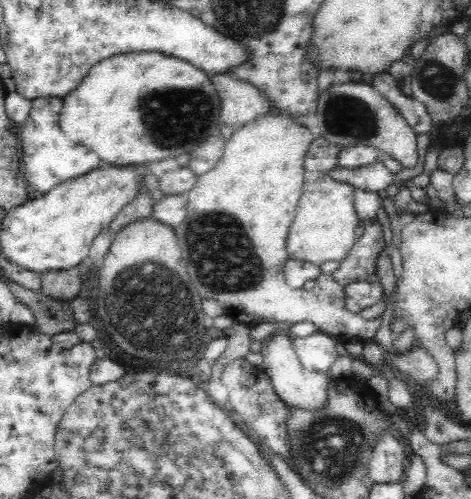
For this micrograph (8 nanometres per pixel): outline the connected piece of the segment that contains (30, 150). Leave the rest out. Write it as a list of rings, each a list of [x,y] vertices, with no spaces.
[[[60,97],[35,98],[31,101],[28,119],[20,125],[20,157],[27,185],[44,194],[68,179],[75,179],[96,170],[102,164],[96,153],[81,143],[72,142],[62,131],[59,124],[62,107],[64,99]]]

